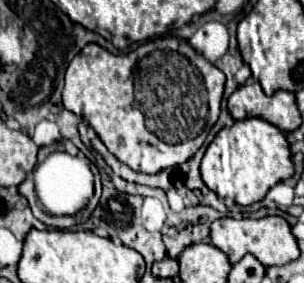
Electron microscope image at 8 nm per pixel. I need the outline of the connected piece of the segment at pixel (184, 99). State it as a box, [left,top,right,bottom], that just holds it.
[63,37,225,173]

